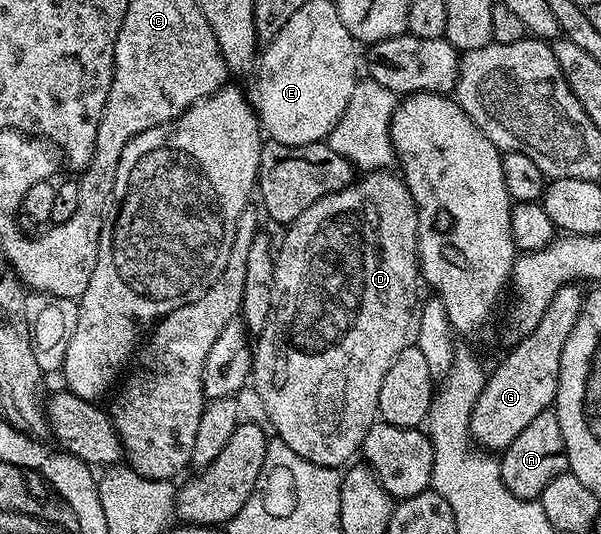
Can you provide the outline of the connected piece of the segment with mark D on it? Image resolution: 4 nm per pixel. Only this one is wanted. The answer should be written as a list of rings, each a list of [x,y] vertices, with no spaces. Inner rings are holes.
[[[366,171],[363,178],[354,179],[352,185],[335,194],[327,194],[319,198],[299,218],[284,229],[285,237],[275,252],[275,290],[271,298],[271,314],[267,326],[255,340],[253,354],[253,375],[251,388],[257,391],[269,420],[273,423],[276,439],[283,441],[295,454],[299,454],[307,462],[315,462],[319,466],[340,469],[360,453],[363,438],[367,438],[367,430],[378,423],[379,390],[383,386],[383,378],[387,370],[391,370],[391,362],[401,353],[411,340],[411,329],[415,324],[415,309],[418,307],[417,284],[419,285],[419,261],[417,258],[417,239],[419,238],[419,214],[415,206],[415,198],[411,198],[411,190],[404,179],[392,171]]]

